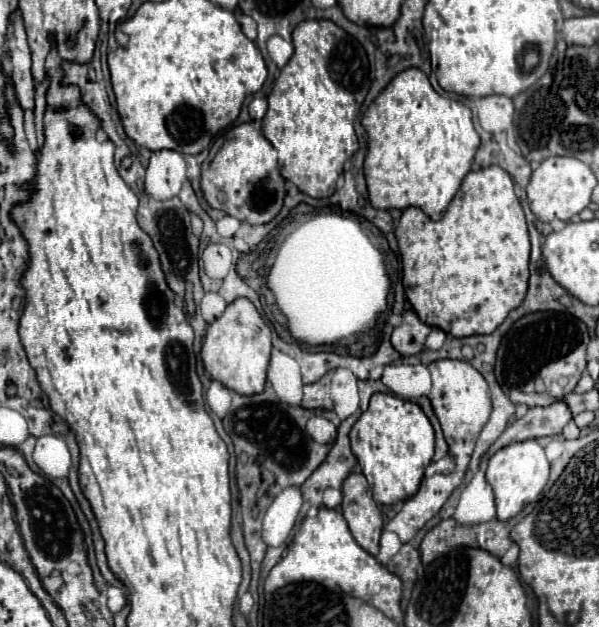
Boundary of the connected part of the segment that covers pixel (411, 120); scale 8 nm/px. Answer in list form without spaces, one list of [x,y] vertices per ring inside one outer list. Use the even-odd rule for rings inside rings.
[[[405,69],[369,105],[361,123],[369,135],[365,179],[371,205],[375,209],[419,207],[439,221],[479,149],[471,109],[435,93],[423,71]],[[373,173],[383,175],[383,183],[373,183]]]

